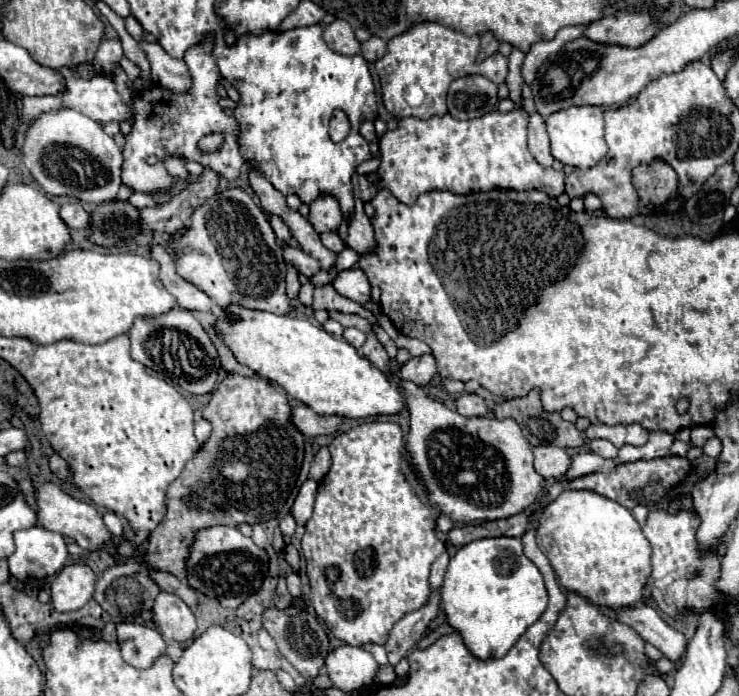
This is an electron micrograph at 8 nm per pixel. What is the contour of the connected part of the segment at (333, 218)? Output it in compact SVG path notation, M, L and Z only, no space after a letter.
M319 196L317 200L311 202L311 212L309 212L309 222L315 228L317 234L325 232L335 232L343 220L343 214L339 210L339 202L333 196Z

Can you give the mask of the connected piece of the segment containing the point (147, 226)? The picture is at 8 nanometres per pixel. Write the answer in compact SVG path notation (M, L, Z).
M203 168L203 174L197 180L189 182L169 202L139 210L141 234L147 234L147 230L165 234L183 232L189 226L189 216L193 214L193 210L199 204L203 204L205 198L213 196L217 188L219 188L219 174L211 168Z

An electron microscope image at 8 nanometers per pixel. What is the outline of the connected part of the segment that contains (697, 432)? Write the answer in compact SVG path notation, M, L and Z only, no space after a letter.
M695 426L691 428L691 442L695 446L703 446L713 436L713 430L709 426Z

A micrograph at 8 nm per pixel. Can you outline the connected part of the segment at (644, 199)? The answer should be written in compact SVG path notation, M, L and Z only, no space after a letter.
M663 160L635 168L633 184L639 192L643 214L649 214L655 206L661 206L677 194L677 174Z

